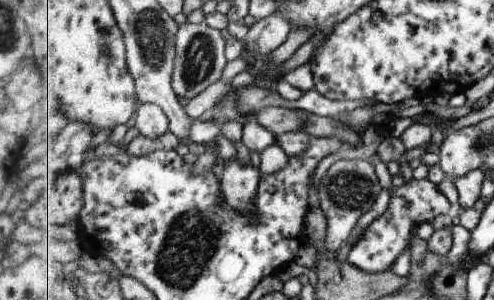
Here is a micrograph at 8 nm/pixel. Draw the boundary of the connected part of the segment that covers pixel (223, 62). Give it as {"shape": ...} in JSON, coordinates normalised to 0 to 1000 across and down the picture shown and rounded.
{"shape":[[[387,70],[370,77],[358,103],[358,187],[354,187],[354,240],[350,243],[350,300],[364,327],[383,337],[419,300],[451,253],[451,233],[466,200],[455,187],[455,127],[445,100],[427,93],[419,70],[395,80]]]}

